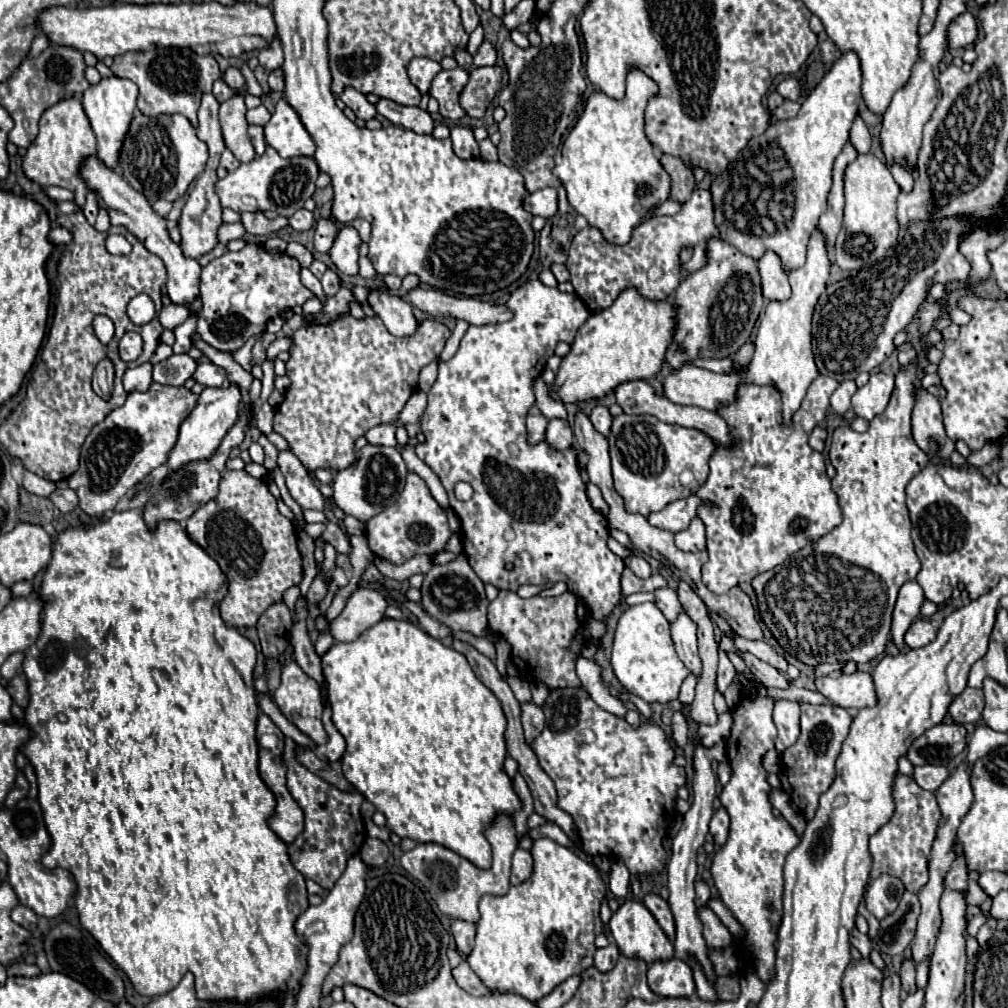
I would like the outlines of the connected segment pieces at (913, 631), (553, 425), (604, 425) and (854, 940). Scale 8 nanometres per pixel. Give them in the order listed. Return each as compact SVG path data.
M916 619L916 623L912 623L910 629L906 631L906 645L910 649L918 649L918 647L924 647L930 641L934 641L934 637L936 637L936 631L930 625L930 621L928 619Z
M550 419L548 429L546 429L546 441L550 443L550 447L554 447L558 451L570 449L572 441L574 441L574 435L572 435L572 429L570 429L568 421Z
M596 405L596 407L592 409L590 421L592 421L592 425L594 425L594 429L596 429L598 433L602 433L604 437L608 437L610 425L612 425L612 415L610 415L610 411L608 411L604 405Z
M856 927L850 931L850 943L862 953L862 957L868 957L870 951L872 951L872 943L870 943L870 939L868 939L864 933L860 933Z

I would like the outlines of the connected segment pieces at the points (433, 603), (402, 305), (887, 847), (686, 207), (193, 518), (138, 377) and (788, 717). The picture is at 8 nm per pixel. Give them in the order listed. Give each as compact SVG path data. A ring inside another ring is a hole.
M460 555L456 561L450 561L446 565L434 565L426 575L424 583L420 587L422 593L422 607L424 611L450 627L452 631L468 631L478 637L492 637L486 621L488 611L488 599L484 595L484 583L480 577L472 571L466 557Z
M372 293L368 297L368 303L372 305L372 309L376 311L376 315L382 319L382 323L386 325L386 329L392 335L408 337L416 331L418 321L412 313L412 307L406 301L402 301L400 297Z
M896 773L894 777L894 815L890 821L870 837L868 851L872 855L872 871L870 881L882 873L898 877L908 891L918 893L928 881L928 855L936 837L936 827L942 817L936 795L932 791L924 791L916 785L916 781L908 775Z
M694 191L692 197L682 205L682 211L676 215L656 215L640 223L632 241L626 245L608 243L602 233L594 227L582 229L568 251L566 267L572 275L570 283L576 289L576 295L586 303L592 313L600 313L612 305L612 301L624 291L634 287L642 297L650 301L662 301L670 297L682 281L680 251L694 247L696 243L706 243L712 237L718 237L718 227L714 225L714 209L710 191Z
M224 471L218 497L188 517L186 531L216 559L230 581L228 595L220 603L220 615L230 627L256 625L258 617L272 603L280 601L288 587L302 581L302 555L290 519L278 511L268 483L254 479L246 471Z
M142 363L138 367L130 367L126 369L124 377L122 377L124 389L130 391L148 391L150 383L152 383L152 365L150 363Z
M780 699L774 705L774 725L778 729L776 751L784 753L800 735L800 705Z

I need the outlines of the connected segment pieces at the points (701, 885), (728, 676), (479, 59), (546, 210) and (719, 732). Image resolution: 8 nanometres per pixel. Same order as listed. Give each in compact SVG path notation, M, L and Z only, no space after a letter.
M696 881L696 907L702 909L706 907L710 901L710 889L704 881Z
M720 651L720 665L718 665L716 689L718 689L720 693L724 693L724 691L730 687L730 683L734 681L734 677L736 677L736 669L734 669L734 665L732 665L730 659L726 657L726 653Z
M484 39L484 43L478 47L478 53L474 55L474 65L486 67L486 65L494 65L494 63L496 63L496 49L490 41Z
M546 187L540 191L530 193L524 199L524 209L532 215L540 215L540 217L552 217L558 209L558 201L556 201L556 189L554 187Z
M722 713L718 717L718 723L716 725L700 725L698 735L700 735L702 745L704 747L714 747L718 741L722 741L730 733L730 727L732 727L730 713Z

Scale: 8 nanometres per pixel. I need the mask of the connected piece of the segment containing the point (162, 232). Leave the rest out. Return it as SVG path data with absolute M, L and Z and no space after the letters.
M88 157L82 165L82 177L88 185L88 189L96 189L98 191L98 203L100 207L104 207L108 213L110 213L110 221L112 225L124 225L132 235L136 235L144 247L158 255L166 269L168 269L168 283L166 283L166 289L168 289L168 297L172 303L176 305L182 305L190 311L188 319L184 323L180 323L176 329L174 329L174 335L176 335L176 343L174 343L174 353L188 353L190 347L192 347L192 341L196 337L196 311L192 311L192 303L194 299L200 297L200 271L202 267L198 265L196 259L190 259L182 253L182 249L170 239L170 233L168 233L168 225L166 225L166 219L160 217L152 205L148 203L146 197L142 197L142 193L138 193L136 189L132 189L124 177L118 173L118 171L110 171L108 167L104 167L104 163L100 163L96 157Z

